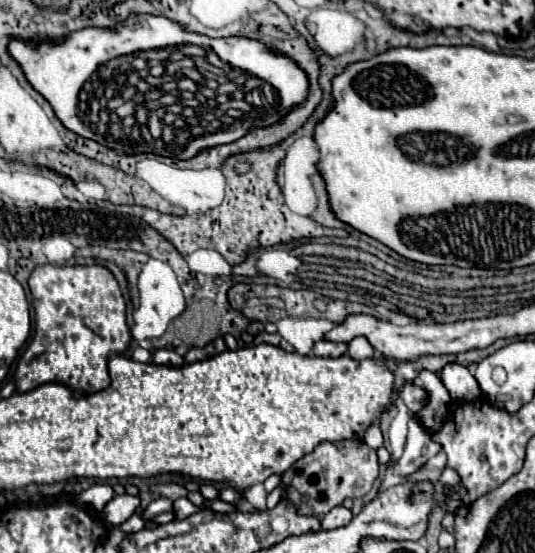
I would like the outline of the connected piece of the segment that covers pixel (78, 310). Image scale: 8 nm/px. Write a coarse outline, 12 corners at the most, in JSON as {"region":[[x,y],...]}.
{"region":[[37,266],[17,392],[111,386],[131,346],[109,268]]}

